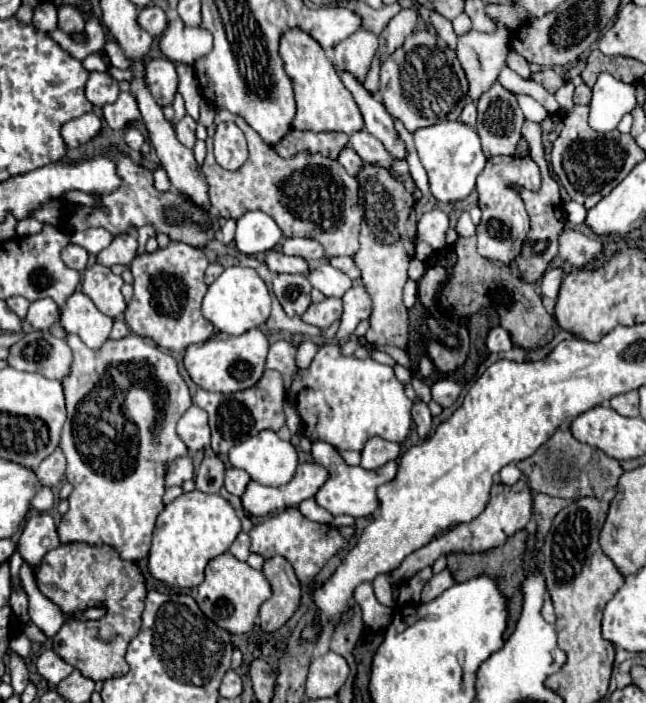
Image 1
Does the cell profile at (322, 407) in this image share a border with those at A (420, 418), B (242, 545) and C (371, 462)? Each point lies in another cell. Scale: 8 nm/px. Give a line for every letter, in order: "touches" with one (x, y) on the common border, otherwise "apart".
A: touches (411, 417)
B: apart
C: touches (382, 438)

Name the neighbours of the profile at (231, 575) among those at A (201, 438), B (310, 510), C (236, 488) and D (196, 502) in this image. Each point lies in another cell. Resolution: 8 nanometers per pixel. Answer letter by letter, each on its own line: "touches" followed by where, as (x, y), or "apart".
A: apart
B: apart
C: apart
D: touches (206, 565)

